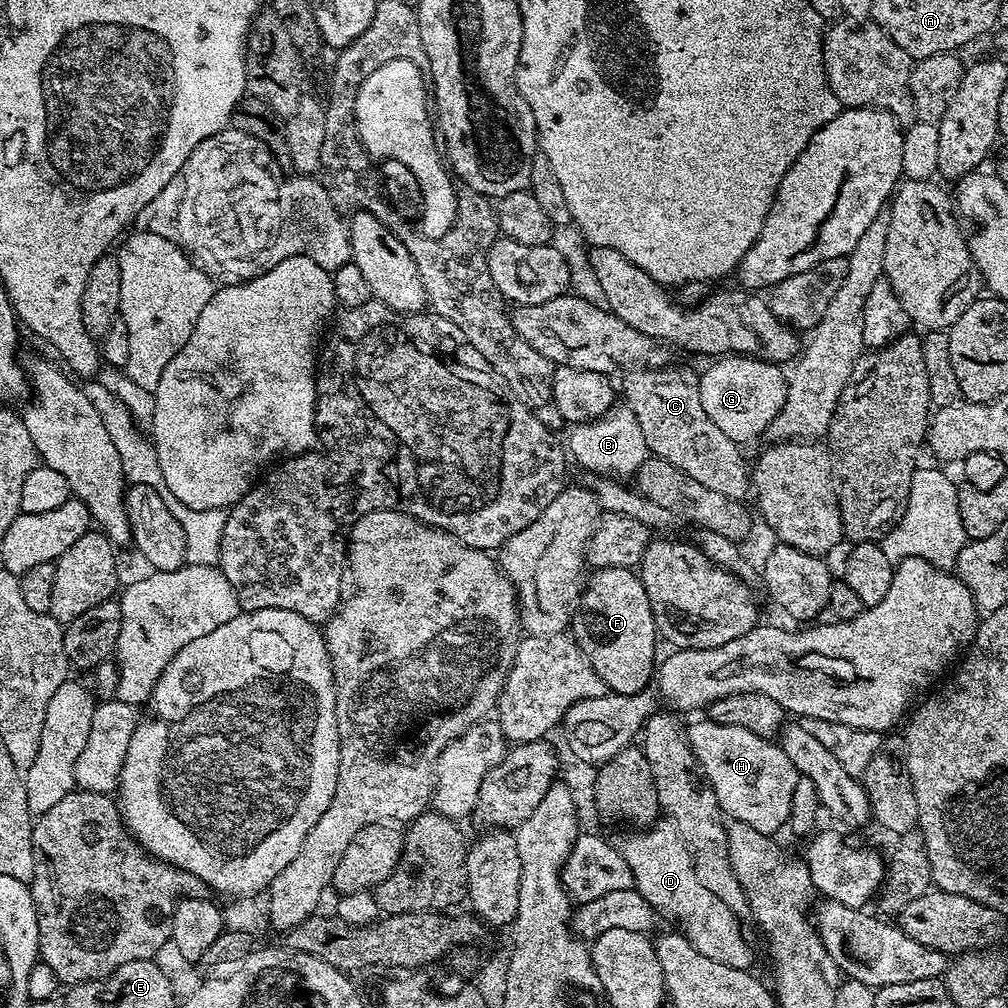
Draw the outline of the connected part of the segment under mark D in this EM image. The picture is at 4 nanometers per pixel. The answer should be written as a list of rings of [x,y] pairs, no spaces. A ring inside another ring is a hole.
[[[657,822],[635,833],[622,845],[622,853],[633,872],[634,888],[640,892],[661,917],[673,916],[680,925],[679,931],[688,937],[698,954],[706,954],[706,958],[714,958],[714,962],[722,962],[726,970],[748,970],[752,964],[752,948],[740,929],[741,917],[726,906],[702,882],[698,882],[698,874],[694,874],[694,862],[676,833],[676,829],[668,822]]]

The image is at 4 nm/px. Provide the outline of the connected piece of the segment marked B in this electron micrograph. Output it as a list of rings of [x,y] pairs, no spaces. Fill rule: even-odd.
[[[620,402],[606,416],[600,416],[589,424],[577,424],[571,429],[566,448],[581,464],[581,469],[597,472],[599,476],[613,478],[635,477],[636,472],[650,457],[646,446],[646,437],[642,434],[642,426],[638,426],[638,418],[628,409],[628,405]]]

